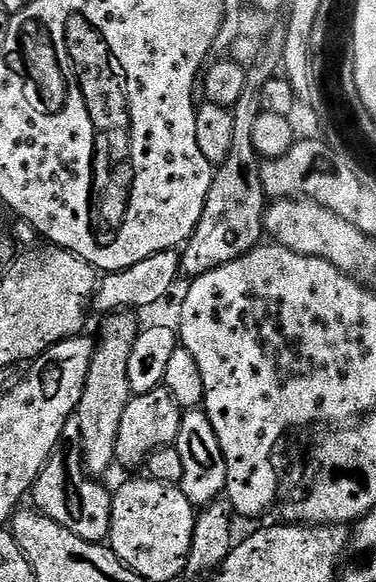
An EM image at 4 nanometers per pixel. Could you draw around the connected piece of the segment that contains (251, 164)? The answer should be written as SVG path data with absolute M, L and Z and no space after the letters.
M278 28L263 43L260 58L247 67L246 88L242 88L242 97L238 104L231 107L234 116L234 140L230 144L230 156L215 167L210 196L206 196L206 208L202 208L202 220L192 233L180 254L180 269L185 279L191 280L218 268L230 264L244 254L261 245L265 237L264 212L266 199L260 175L261 157L254 148L254 124L262 113L262 88L266 80L277 77L284 60L284 30Z

